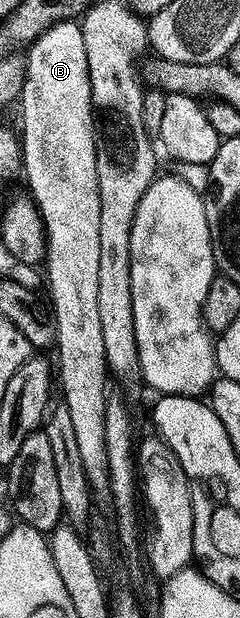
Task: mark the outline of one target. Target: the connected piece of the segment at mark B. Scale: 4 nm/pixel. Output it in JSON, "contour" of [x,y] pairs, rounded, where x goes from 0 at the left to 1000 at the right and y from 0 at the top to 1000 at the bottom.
{"contour":[[[329,36],[229,37],[217,44],[196,44],[113,78],[108,97],[104,131],[75,162],[88,206],[75,223],[92,246],[92,283],[96,288],[117,288],[113,307],[183,354],[200,471],[217,476],[208,497],[233,519],[225,587],[242,595],[242,629],[267,636],[258,652],[292,665],[342,752],[388,803],[404,809],[446,809],[463,803],[438,714],[458,602],[442,584],[442,558],[425,553],[425,524],[408,513],[417,314],[400,259],[400,202],[383,178],[375,118],[358,99],[358,66],[342,66]]]}

